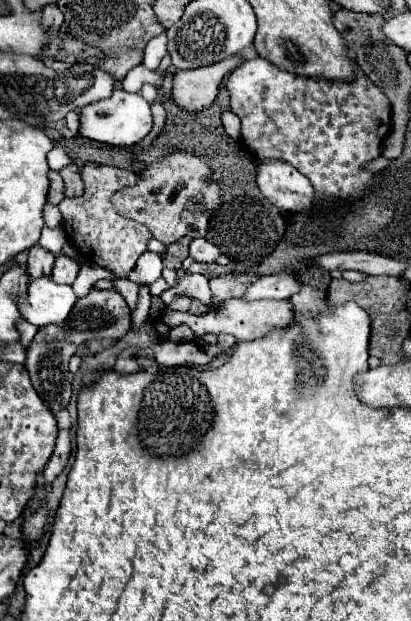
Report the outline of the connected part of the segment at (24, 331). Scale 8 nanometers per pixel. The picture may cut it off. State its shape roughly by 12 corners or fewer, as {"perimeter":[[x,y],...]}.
{"perimeter":[[16,322],[16,330],[20,332],[20,344],[28,346],[38,328],[26,322]]}

